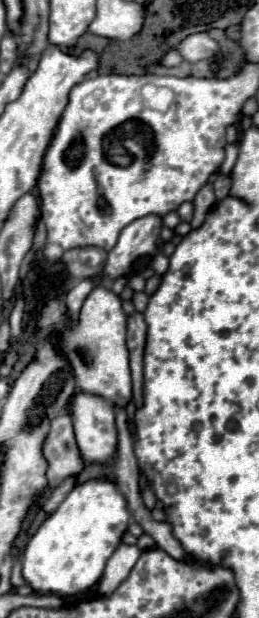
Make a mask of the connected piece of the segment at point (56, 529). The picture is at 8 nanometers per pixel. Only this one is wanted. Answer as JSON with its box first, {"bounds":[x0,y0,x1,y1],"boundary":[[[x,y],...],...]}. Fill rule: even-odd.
{"bounds":[23,476,131,598],"boundary":[[[101,476],[101,478],[87,480],[83,484],[77,484],[71,490],[71,494],[63,500],[63,504],[55,510],[55,514],[51,514],[41,524],[37,534],[29,540],[29,544],[25,548],[25,556],[23,556],[23,578],[39,594],[57,594],[61,598],[75,596],[79,592],[89,590],[91,586],[95,586],[99,582],[109,556],[121,544],[121,538],[127,532],[129,518],[131,518],[131,514],[127,508],[127,500],[119,492],[119,488],[113,480],[107,480],[105,476]]]}

